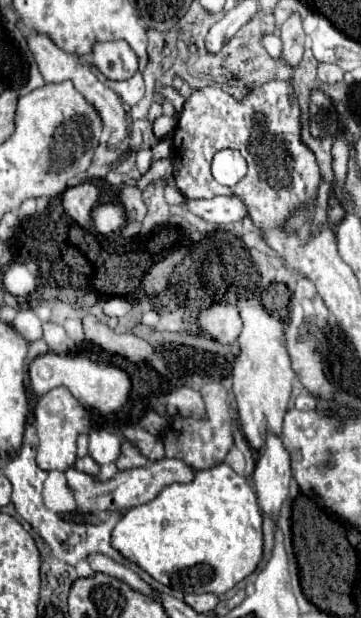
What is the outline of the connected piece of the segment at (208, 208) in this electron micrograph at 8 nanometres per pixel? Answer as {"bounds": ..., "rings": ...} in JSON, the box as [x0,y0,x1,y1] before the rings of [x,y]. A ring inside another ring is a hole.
{"bounds":[186,195,248,225],"rings":[[[222,195],[214,199],[194,199],[186,201],[186,207],[202,217],[204,221],[226,225],[226,223],[236,223],[248,217],[248,209],[244,201],[238,195]]]}

